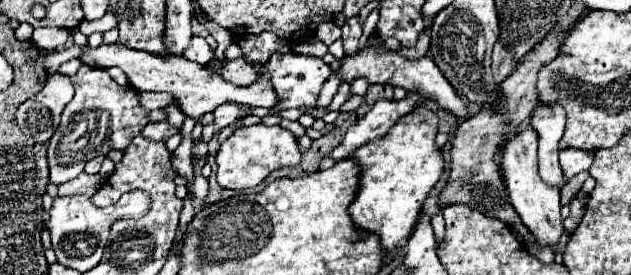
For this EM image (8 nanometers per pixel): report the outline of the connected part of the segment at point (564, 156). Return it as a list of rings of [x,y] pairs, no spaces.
[[[563,149],[559,152],[559,162],[564,177],[569,181],[574,175],[588,170],[594,160],[594,152],[580,149]]]

